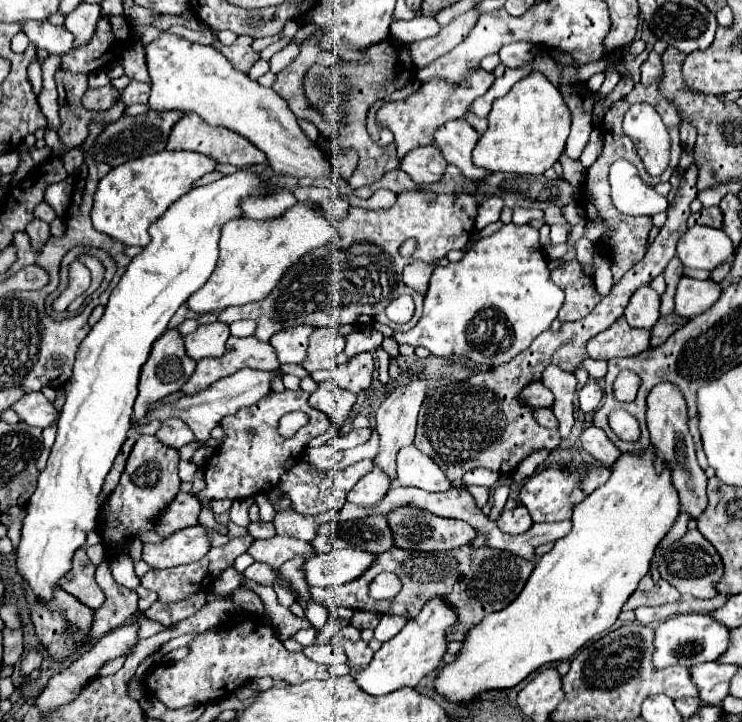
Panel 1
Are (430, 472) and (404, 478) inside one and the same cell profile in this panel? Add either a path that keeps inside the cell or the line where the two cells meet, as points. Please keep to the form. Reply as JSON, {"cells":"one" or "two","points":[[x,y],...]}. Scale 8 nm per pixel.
{"cells":"one","points":[[417,476]]}

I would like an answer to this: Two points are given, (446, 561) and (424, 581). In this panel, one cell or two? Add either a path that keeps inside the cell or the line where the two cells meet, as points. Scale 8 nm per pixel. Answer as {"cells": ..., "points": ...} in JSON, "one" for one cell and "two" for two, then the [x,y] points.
{"cells":"one","points":[[437,575]]}

